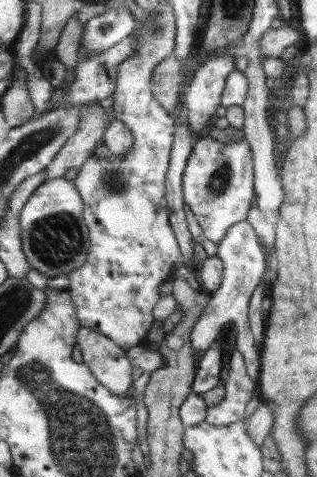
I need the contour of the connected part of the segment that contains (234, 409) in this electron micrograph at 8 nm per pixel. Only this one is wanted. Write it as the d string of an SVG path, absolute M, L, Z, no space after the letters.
M238 350L228 357L228 377L222 381L225 389L222 401L205 408L205 422L214 426L228 425L242 420L246 404L256 390L256 384L246 373L244 360Z

